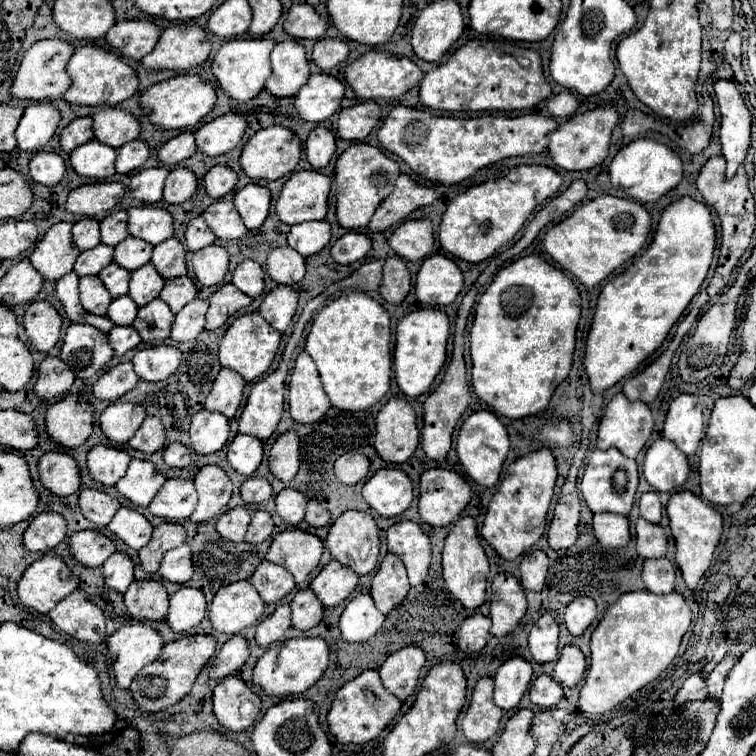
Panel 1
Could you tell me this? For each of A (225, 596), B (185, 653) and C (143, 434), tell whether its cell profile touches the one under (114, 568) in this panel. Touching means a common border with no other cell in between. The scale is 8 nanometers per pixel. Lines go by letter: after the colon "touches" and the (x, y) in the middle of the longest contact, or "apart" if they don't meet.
A: apart
B: apart
C: apart

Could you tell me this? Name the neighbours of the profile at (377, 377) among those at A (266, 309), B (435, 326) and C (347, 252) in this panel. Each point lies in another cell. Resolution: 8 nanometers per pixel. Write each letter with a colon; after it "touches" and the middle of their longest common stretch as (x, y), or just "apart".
A: apart
B: touches (392, 361)
C: apart

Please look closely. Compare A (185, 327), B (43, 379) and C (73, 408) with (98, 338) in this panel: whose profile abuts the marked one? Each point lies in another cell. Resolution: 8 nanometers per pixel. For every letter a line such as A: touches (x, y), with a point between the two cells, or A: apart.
A: apart
B: touches (67, 365)
C: apart

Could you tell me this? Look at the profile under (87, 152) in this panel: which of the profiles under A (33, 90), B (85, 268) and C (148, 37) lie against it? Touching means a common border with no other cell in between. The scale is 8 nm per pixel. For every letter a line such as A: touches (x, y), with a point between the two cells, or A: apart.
A: apart
B: apart
C: apart

